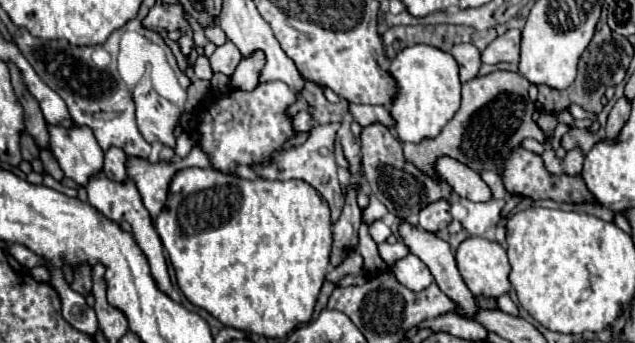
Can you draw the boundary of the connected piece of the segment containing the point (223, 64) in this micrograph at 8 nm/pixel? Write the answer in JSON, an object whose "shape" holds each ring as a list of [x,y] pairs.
{"shape":[[[226,40],[226,44],[222,44],[214,50],[214,54],[210,56],[210,64],[212,64],[212,70],[232,76],[240,58],[242,58],[242,54],[238,52],[238,48],[234,48],[234,44],[230,44],[230,40]]]}

